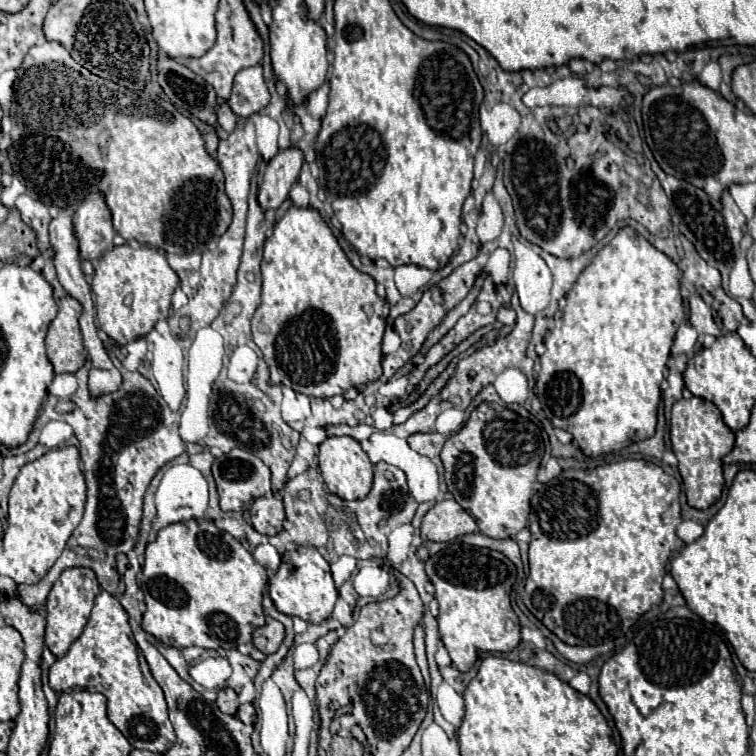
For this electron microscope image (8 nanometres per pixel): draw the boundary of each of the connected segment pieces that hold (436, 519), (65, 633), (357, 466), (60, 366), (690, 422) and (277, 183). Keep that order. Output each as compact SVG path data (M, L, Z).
M442 500L426 512L422 518L422 540L428 542L448 542L458 536L478 532L474 518L456 502Z
M68 568L60 574L60 578L54 582L48 598L46 598L46 646L50 652L60 658L68 652L72 642L82 634L90 610L94 604L96 594L100 592L100 584L96 580L96 574L92 568Z
M328 436L320 444L318 464L320 464L320 472L324 476L324 482L326 482L328 490L332 494L338 494L344 500L364 498L372 488L372 470L374 470L374 466L370 462L370 458L366 456L366 452L362 450L360 442L350 438L350 436Z
M62 296L58 300L58 314L50 322L46 334L46 350L56 374L78 372L86 362L82 332L78 326L80 312L82 304L76 298Z
M692 396L688 400L682 398L674 402L670 418L670 440L678 458L678 470L682 474L688 504L692 508L706 510L722 496L722 458L734 448L734 432L724 424L720 410L712 402Z
M296 146L280 150L268 162L262 184L258 188L258 202L262 210L270 210L270 208L276 210L288 198L292 184L298 180L302 162L304 162L304 154Z

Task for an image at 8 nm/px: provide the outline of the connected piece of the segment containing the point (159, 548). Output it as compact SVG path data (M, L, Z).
M210 518L166 526L158 532L158 538L146 546L146 564L142 568L140 588L146 594L148 610L144 612L142 628L162 644L174 648L238 648L240 644L252 642L252 632L264 626L262 596L266 582L266 570L254 562L252 554L242 546L242 542L220 530Z

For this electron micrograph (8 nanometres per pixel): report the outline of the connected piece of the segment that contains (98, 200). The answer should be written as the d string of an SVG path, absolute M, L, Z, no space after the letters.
M98 192L86 194L74 214L74 232L84 260L96 260L102 252L112 248L116 230L112 226L106 200Z

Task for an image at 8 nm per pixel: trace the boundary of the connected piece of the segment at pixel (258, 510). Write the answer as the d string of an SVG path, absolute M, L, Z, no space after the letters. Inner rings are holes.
M272 494L256 498L252 508L250 508L250 516L252 516L252 526L264 534L264 536L274 536L282 530L282 522L284 522L284 506L278 498L274 498Z

